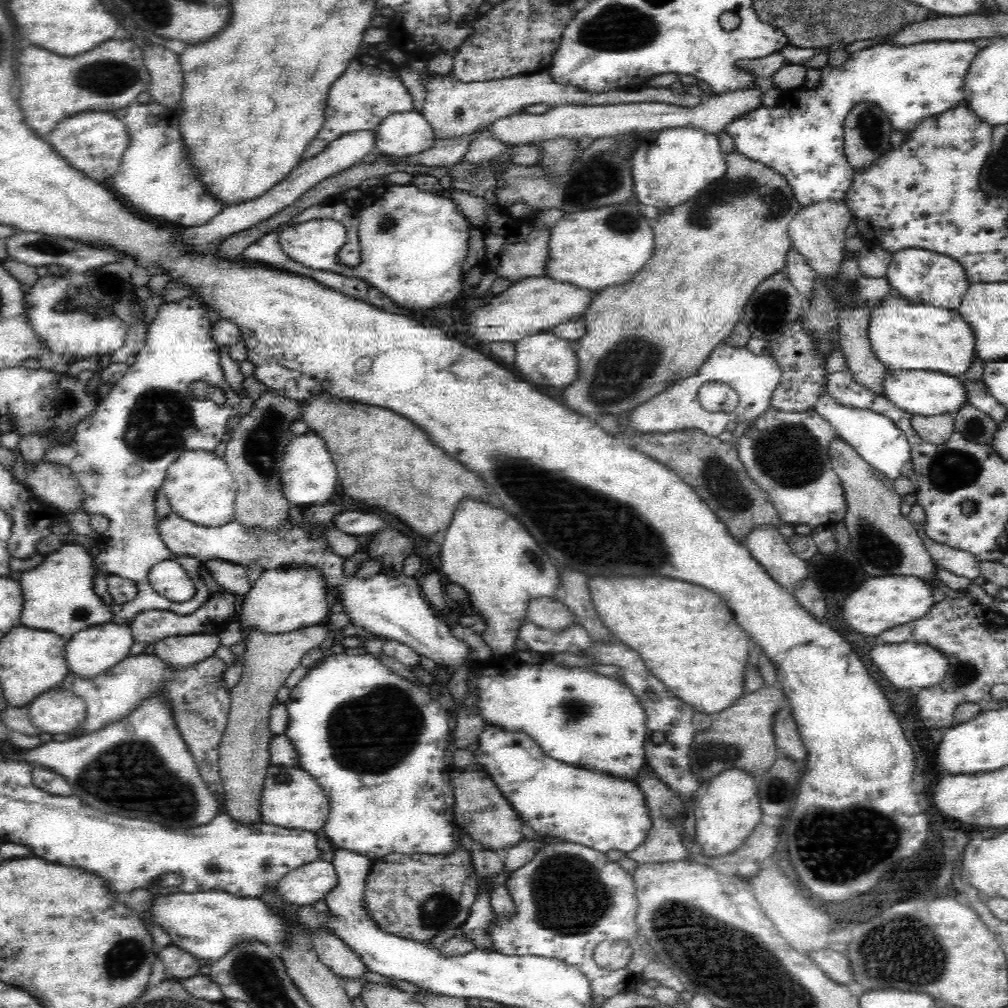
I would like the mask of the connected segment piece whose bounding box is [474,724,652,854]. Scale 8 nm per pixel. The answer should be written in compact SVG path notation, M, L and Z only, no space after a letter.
M490 724L478 736L478 748L474 752L474 762L486 767L496 786L502 791L504 798L511 802L520 820L528 830L552 835L560 834L560 838L568 838L570 842L583 844L600 853L619 850L625 854L634 853L643 844L652 826L652 817L648 809L646 794L639 784L626 775L612 775L606 771L575 767L548 756L536 739L532 739L526 731L509 731L498 725Z

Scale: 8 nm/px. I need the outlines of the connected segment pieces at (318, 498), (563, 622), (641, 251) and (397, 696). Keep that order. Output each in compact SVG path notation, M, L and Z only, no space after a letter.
M311 430L296 435L286 446L280 467L280 484L285 500L298 507L325 503L338 490L336 465L324 441Z
M551 596L530 600L525 618L549 630L564 630L574 620L562 599Z
M618 203L596 207L592 210L566 213L552 227L550 235L550 258L546 262L548 276L556 281L571 282L579 287L601 291L607 286L628 282L637 270L640 270L654 252L654 234L649 222L635 203Z
M334 654L328 660L321 660L318 668L309 668L304 676L294 688L290 690L288 699L285 701L288 710L288 724L285 735L290 738L300 755L300 768L312 775L318 784L324 788L328 794L330 804L330 818L323 826L326 836L329 838L334 849L352 850L357 854L364 854L372 862L374 859L384 857L390 852L402 852L402 854L414 854L414 852L428 852L428 854L446 854L452 848L460 846L460 839L455 833L453 816L453 792L450 784L450 766L444 762L444 752L446 751L448 736L449 714L446 706L437 705L432 696L426 695L426 691L409 680L393 673L382 665L375 656L346 656L346 654Z

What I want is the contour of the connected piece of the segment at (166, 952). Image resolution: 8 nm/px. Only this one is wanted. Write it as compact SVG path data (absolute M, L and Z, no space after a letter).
M172 944L158 948L157 955L171 980L179 982L186 978L192 978L200 972L200 960Z

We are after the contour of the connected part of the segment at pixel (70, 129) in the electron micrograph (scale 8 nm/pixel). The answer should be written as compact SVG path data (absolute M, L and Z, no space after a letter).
M100 112L81 113L66 118L49 132L46 141L52 151L76 172L83 174L86 179L100 182L116 172L118 163L122 160L122 152L128 146L124 125L110 113Z

